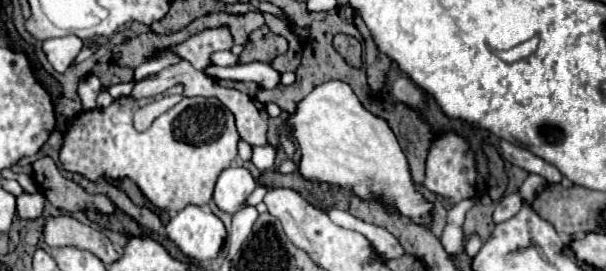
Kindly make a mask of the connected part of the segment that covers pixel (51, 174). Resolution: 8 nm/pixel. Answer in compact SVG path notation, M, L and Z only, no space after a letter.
M43 156L31 164L33 178L41 190L41 194L63 212L77 210L99 210L103 214L111 214L115 210L113 202L105 194L87 194L79 184L61 176L53 158Z

